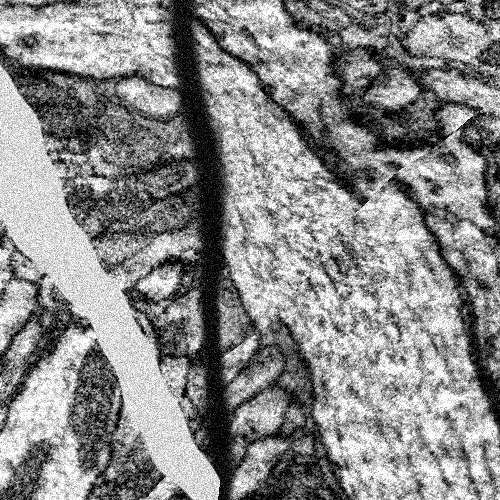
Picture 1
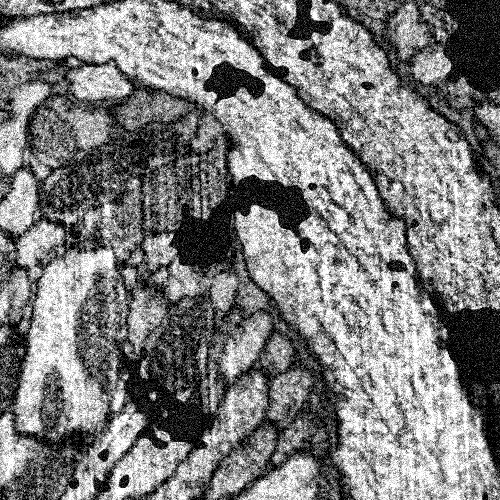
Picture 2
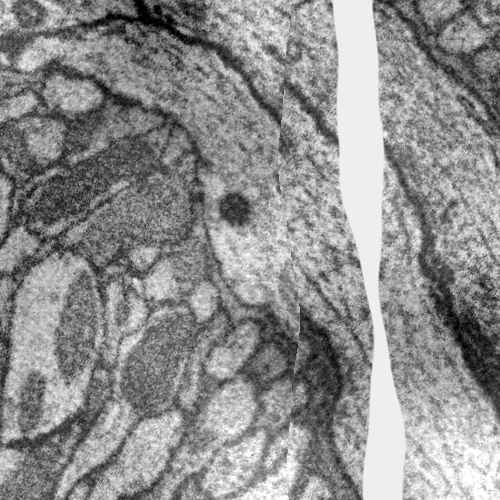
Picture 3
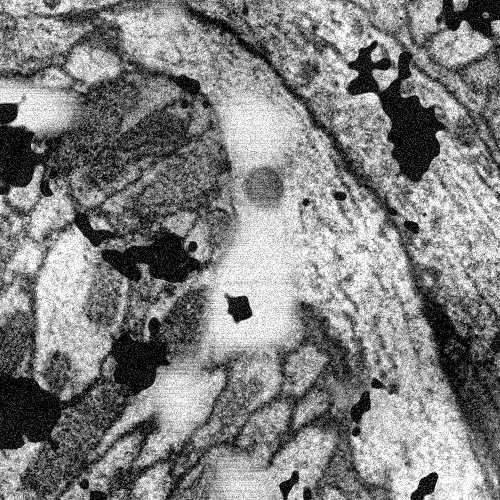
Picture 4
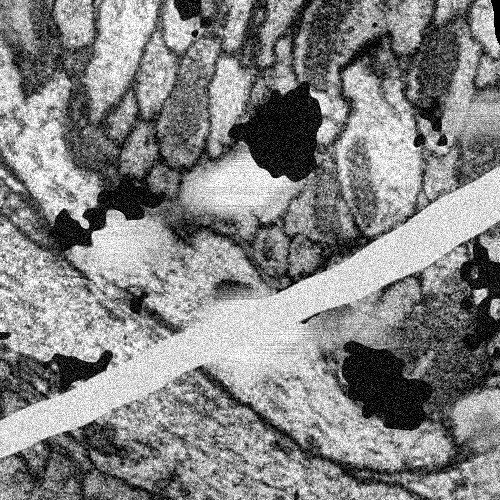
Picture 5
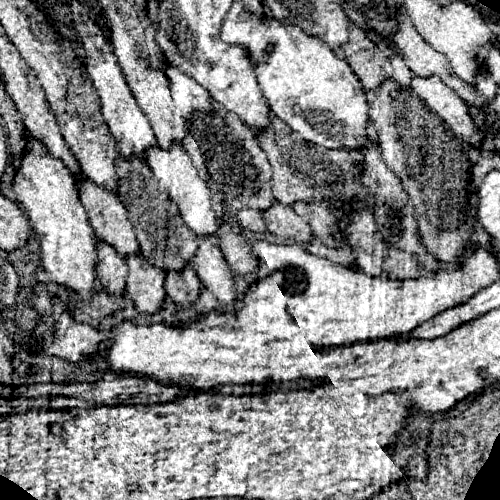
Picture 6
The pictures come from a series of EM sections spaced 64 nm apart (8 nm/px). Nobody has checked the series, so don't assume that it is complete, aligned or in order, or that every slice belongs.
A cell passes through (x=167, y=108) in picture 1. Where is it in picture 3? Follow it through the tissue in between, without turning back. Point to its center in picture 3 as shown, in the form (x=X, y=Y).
(x=76, y=96)

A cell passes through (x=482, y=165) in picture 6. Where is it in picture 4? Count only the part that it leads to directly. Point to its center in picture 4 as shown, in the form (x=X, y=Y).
(x=54, y=77)

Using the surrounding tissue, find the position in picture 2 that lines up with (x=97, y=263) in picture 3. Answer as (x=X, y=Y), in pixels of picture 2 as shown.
(x=124, y=242)

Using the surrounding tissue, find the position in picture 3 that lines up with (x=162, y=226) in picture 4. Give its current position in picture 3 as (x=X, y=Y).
(x=133, y=247)

